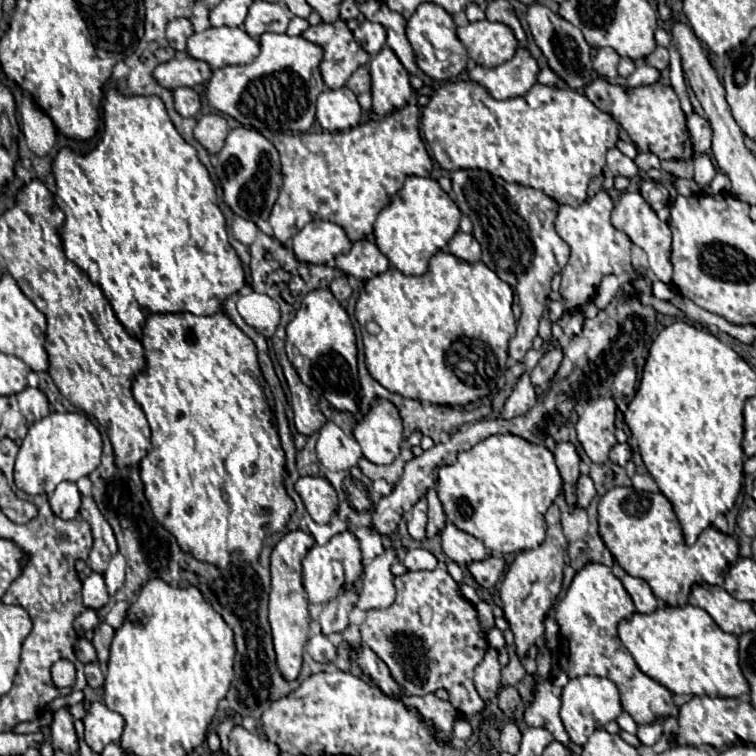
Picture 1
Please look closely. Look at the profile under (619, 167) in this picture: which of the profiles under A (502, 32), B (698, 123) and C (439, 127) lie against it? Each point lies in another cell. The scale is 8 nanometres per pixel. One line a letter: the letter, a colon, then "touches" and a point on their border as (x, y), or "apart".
A: apart
B: apart
C: touches (605, 158)

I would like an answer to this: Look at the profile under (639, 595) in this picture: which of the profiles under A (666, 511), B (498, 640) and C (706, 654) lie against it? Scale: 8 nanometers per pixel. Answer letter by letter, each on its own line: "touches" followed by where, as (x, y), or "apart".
A: touches (647, 585)
B: apart
C: touches (648, 613)

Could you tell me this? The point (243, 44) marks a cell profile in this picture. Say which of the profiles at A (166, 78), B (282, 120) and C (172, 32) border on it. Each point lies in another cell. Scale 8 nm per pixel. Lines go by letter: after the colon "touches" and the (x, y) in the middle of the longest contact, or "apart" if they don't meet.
A: touches (200, 59)
B: touches (242, 63)
C: touches (186, 42)

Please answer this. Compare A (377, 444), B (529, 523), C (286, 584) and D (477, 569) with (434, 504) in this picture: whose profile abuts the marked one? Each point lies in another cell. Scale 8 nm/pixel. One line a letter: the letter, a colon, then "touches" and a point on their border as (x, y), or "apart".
A: apart
B: touches (441, 503)
C: apart
D: apart

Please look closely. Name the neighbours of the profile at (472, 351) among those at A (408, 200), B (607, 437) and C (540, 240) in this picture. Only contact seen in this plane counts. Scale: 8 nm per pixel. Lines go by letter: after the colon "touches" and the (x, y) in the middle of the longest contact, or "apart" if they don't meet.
A: touches (422, 273)
B: apart
C: touches (500, 278)

